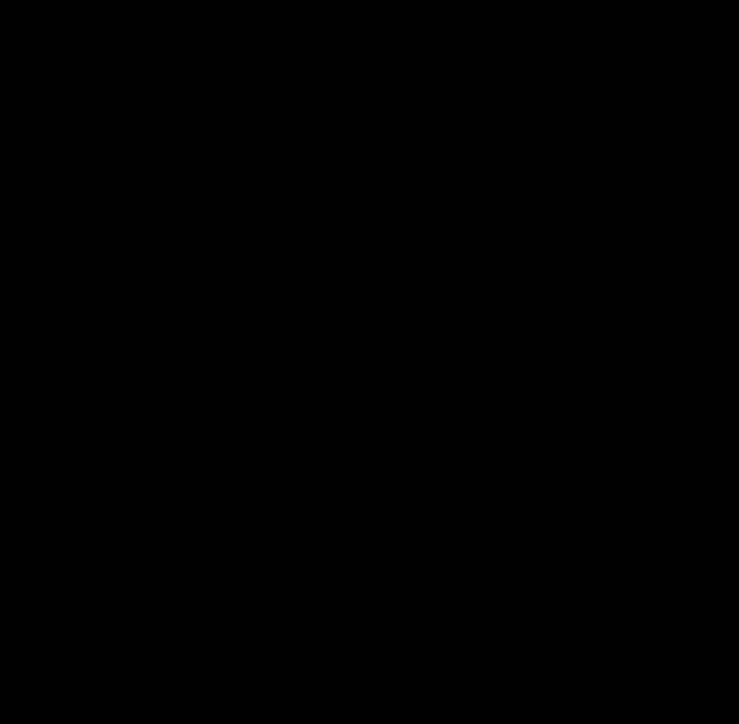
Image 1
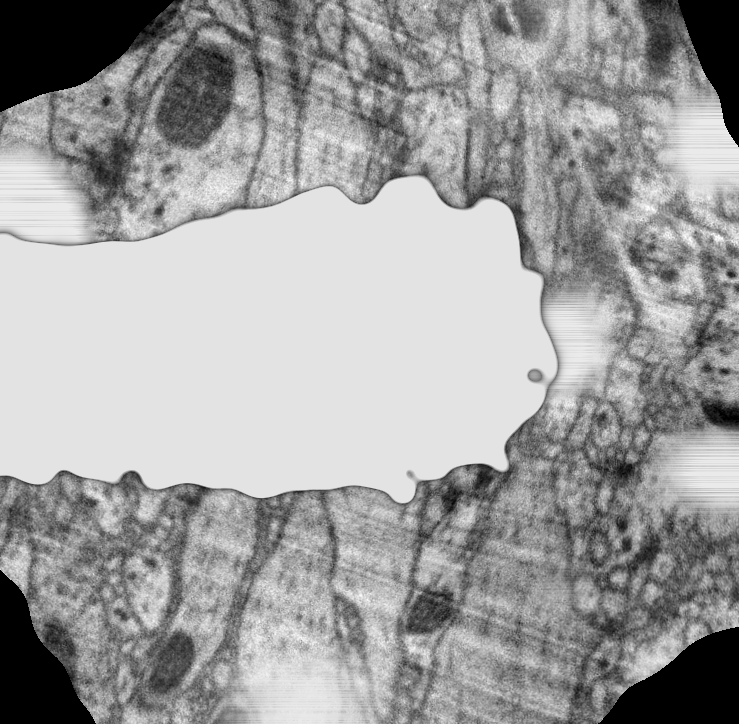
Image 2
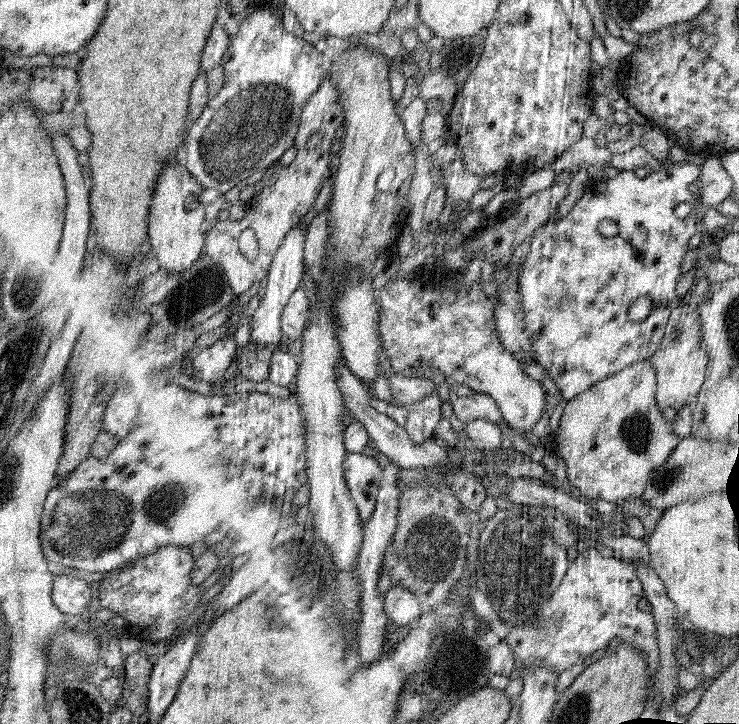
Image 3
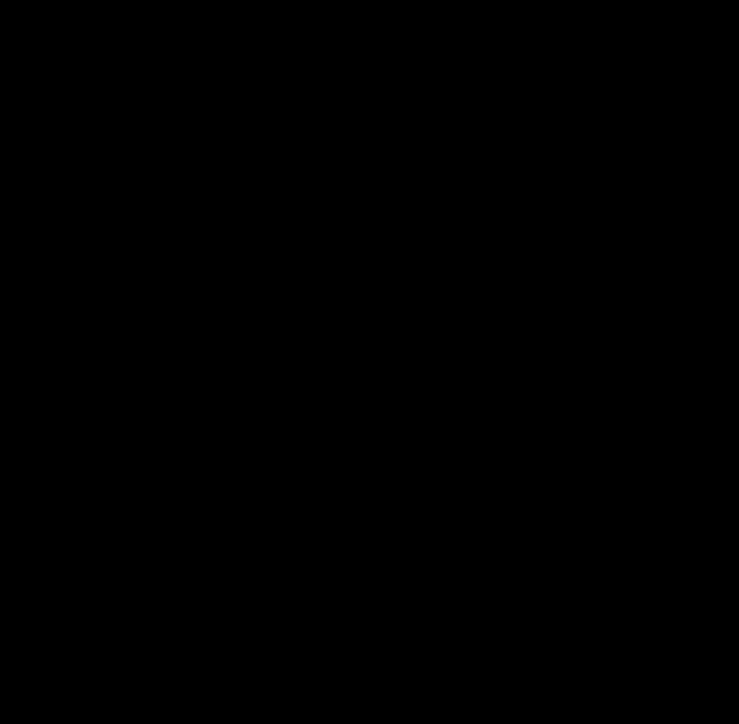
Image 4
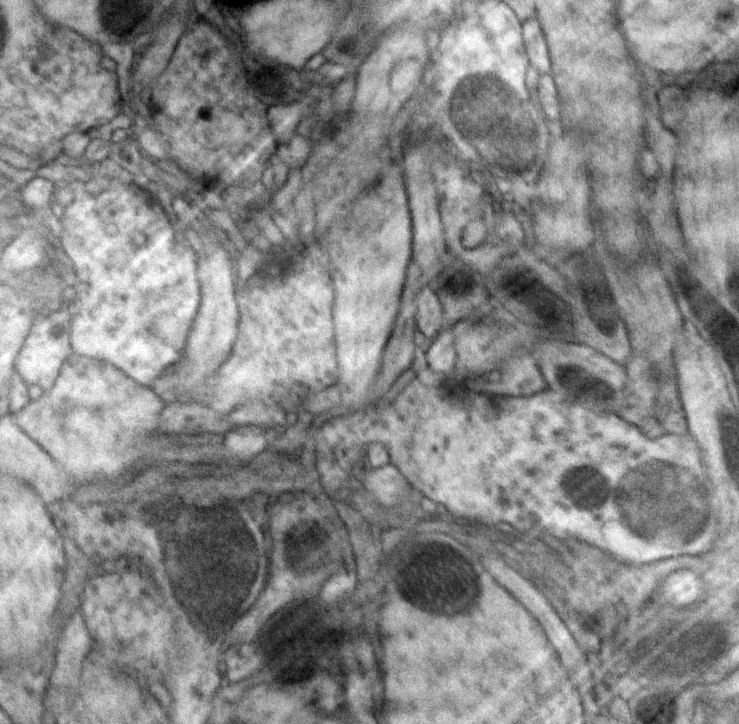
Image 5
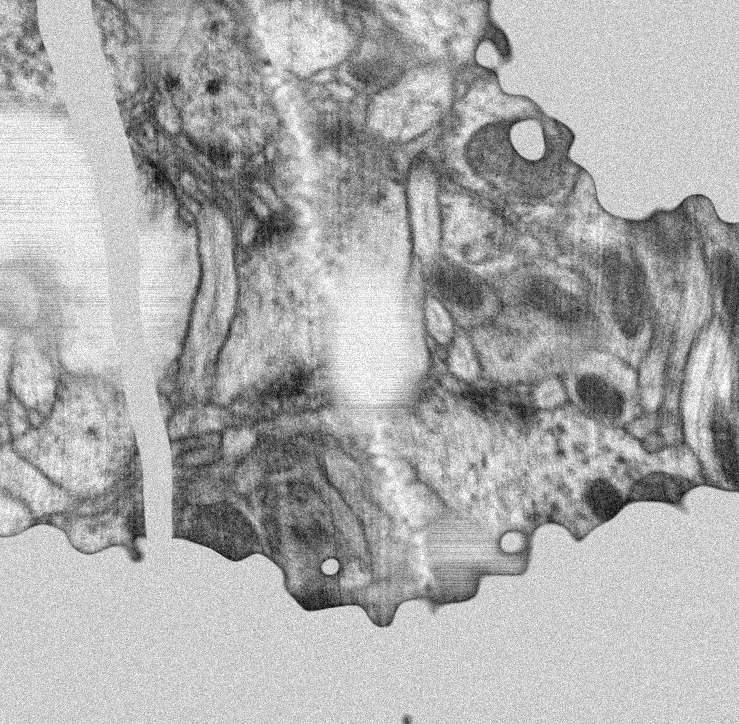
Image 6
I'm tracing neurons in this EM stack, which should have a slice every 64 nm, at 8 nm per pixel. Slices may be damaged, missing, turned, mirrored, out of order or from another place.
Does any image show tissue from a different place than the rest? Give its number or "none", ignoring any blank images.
2

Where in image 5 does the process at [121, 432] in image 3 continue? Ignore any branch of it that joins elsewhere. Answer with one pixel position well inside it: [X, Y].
[641, 388]

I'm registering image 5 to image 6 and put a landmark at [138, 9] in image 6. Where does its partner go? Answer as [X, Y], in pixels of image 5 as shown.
[114, 40]

